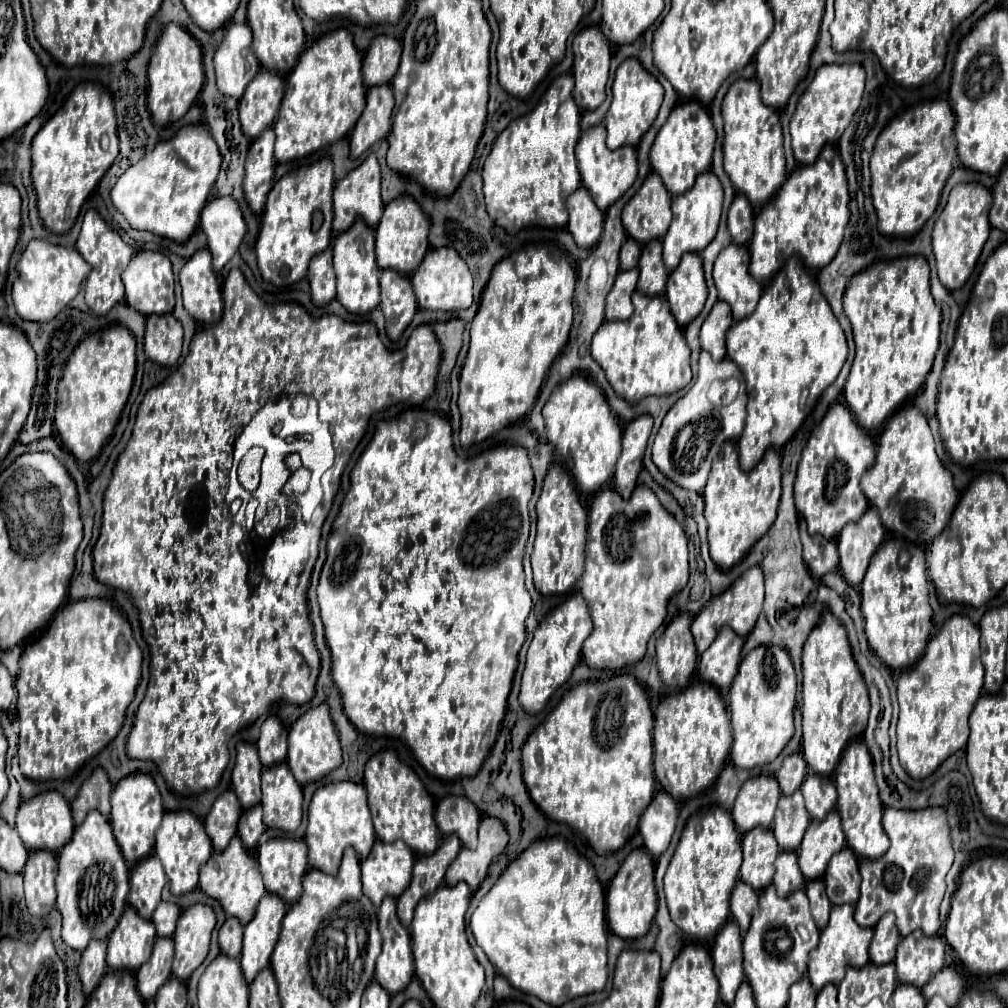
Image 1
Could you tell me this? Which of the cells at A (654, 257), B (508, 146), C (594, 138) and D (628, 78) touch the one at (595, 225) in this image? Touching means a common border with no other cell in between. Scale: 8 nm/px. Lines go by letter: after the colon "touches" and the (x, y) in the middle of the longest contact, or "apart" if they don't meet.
A: apart
B: touches (565, 205)
C: touches (592, 198)
D: apart

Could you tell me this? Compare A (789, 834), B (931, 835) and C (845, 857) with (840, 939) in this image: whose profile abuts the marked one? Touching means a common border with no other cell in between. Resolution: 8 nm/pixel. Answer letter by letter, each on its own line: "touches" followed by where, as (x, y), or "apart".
A: apart
B: touches (857, 922)
C: touches (844, 904)

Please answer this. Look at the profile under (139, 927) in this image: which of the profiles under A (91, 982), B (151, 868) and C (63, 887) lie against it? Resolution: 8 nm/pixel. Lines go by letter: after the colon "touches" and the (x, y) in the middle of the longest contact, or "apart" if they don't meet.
A: touches (105, 956)
B: touches (137, 912)
C: touches (117, 923)

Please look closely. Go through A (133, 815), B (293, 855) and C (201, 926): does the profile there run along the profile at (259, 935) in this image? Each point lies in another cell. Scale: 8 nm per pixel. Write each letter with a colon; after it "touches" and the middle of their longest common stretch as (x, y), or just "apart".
A: apart
B: touches (279, 898)
C: apart

